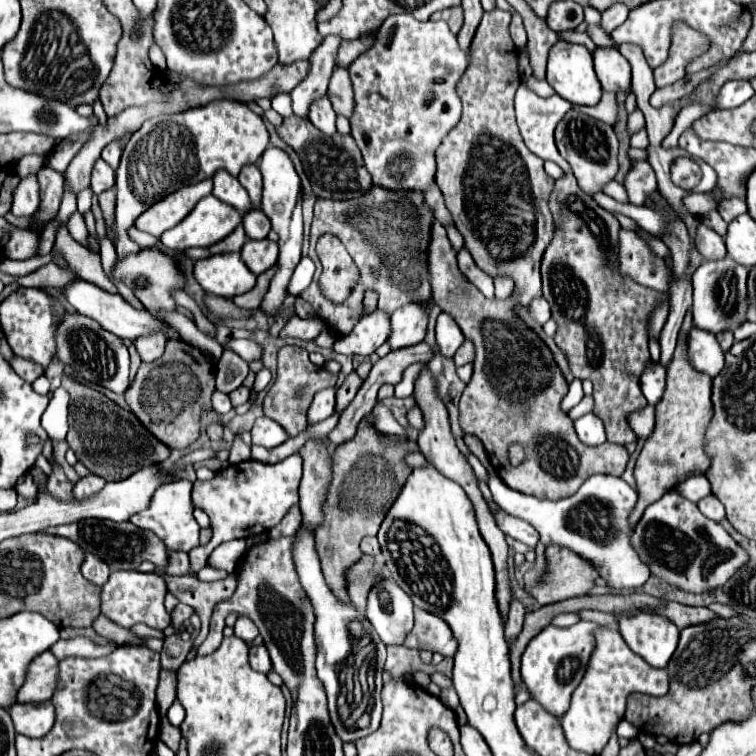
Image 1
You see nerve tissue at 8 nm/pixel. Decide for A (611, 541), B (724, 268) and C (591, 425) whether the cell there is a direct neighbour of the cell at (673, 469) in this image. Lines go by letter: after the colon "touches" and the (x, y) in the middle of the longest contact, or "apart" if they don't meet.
A: touches (633, 509)
B: touches (692, 317)
C: apart

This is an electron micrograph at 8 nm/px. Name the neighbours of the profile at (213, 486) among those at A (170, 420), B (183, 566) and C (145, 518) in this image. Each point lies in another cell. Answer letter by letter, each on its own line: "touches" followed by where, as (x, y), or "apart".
A: apart
B: touches (190, 564)
C: touches (190, 496)

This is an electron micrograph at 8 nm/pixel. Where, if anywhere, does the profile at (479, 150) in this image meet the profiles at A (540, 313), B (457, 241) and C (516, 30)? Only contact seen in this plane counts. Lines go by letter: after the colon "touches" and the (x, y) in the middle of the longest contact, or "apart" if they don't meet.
A: touches (533, 298)
B: touches (459, 232)
C: touches (510, 34)

